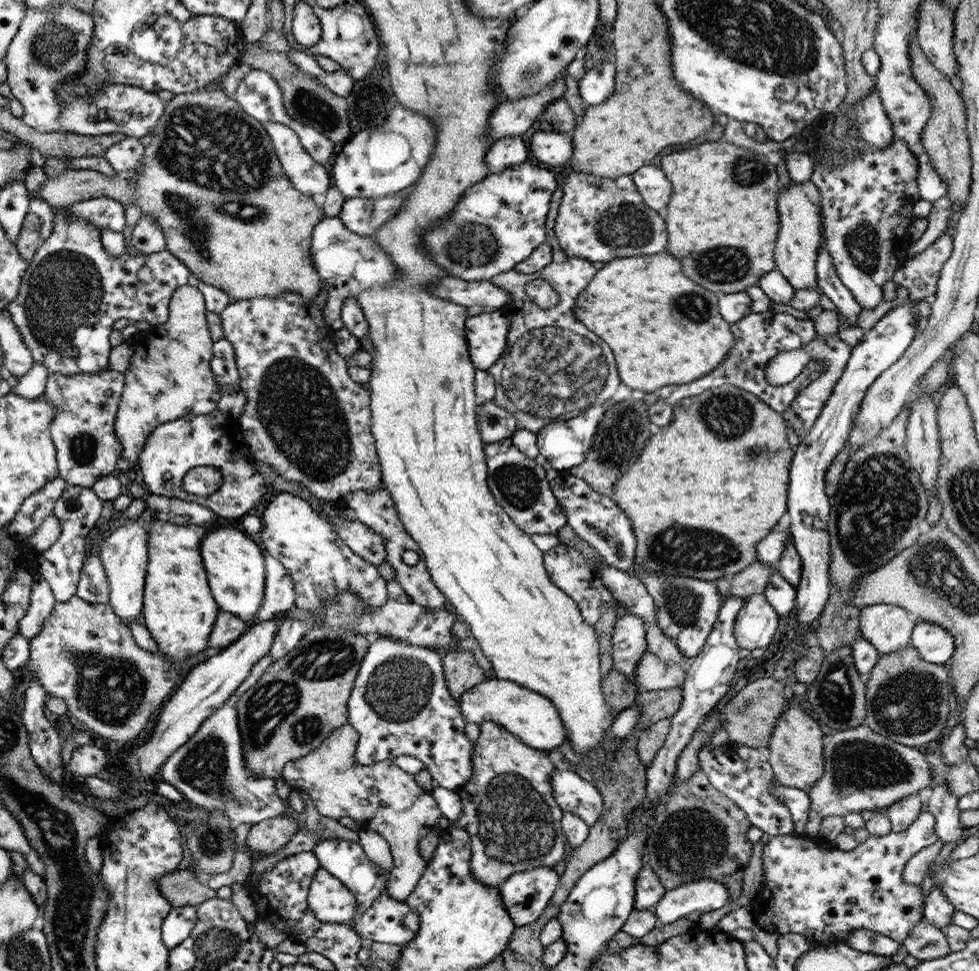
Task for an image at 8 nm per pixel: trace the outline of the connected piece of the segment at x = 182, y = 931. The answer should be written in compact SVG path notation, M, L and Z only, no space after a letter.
M180 906L170 911L162 923L161 936L169 950L186 940L197 922L197 908Z

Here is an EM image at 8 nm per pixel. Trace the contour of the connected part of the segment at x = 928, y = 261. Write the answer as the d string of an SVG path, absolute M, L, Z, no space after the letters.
M948 234L933 238L933 243L915 257L908 258L894 272L892 281L909 290L908 299L920 302L932 299L936 294L937 282L944 263L953 251L953 237Z

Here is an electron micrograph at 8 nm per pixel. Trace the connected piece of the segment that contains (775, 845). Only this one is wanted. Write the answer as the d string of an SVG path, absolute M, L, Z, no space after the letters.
M925 809L906 830L890 831L886 836L870 834L866 842L849 852L838 849L822 852L816 846L816 840L808 836L795 834L772 836L768 844L764 846L762 854L762 866L764 866L762 891L751 905L755 915L755 925L766 932L778 935L802 934L811 945L845 942L848 934L860 928L878 932L896 942L903 943L909 931L925 918L925 896L923 896L921 886L906 884L902 873L907 861L937 840L936 818Z

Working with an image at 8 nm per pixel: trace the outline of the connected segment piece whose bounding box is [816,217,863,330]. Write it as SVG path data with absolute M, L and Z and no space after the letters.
M821 218L820 228L820 250L818 250L818 260L816 262L816 276L818 286L829 298L829 305L840 313L844 318L844 323L839 323L839 330L854 328L858 322L858 314L863 309L855 300L854 295L842 284L836 276L834 262L826 250L826 236L824 236L824 218Z

